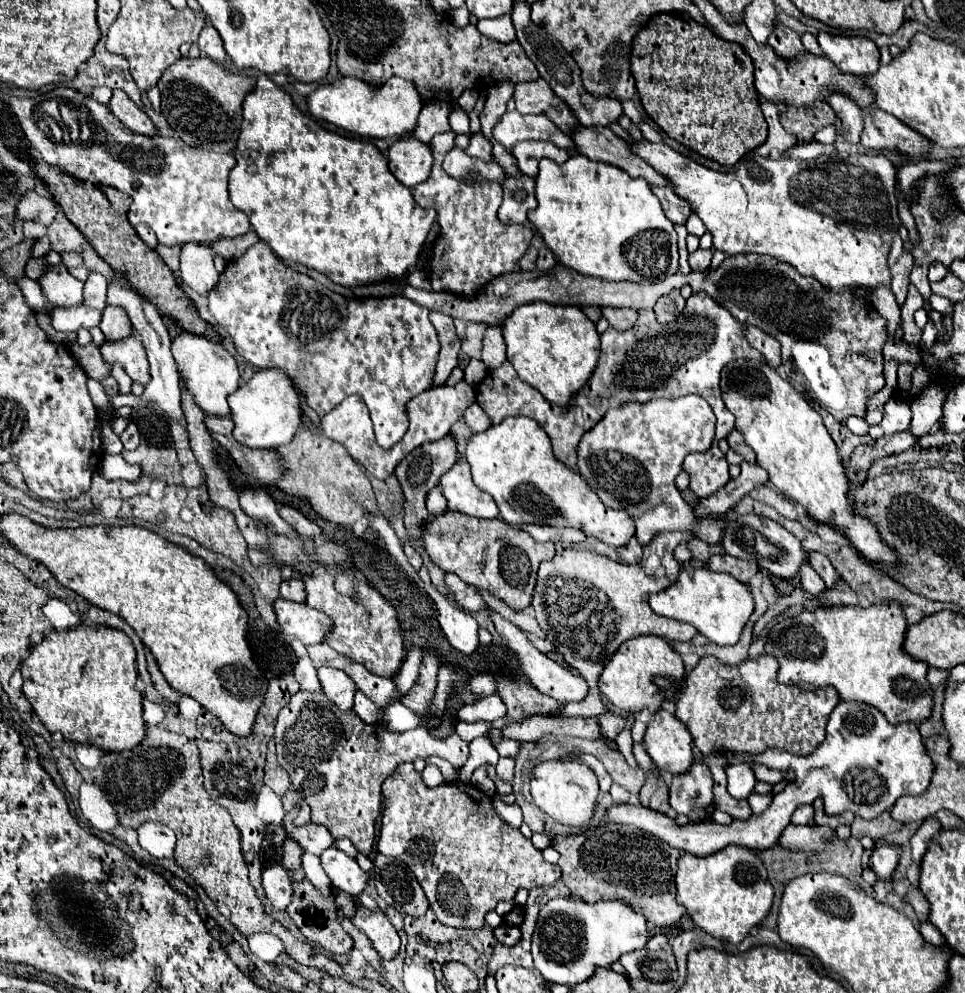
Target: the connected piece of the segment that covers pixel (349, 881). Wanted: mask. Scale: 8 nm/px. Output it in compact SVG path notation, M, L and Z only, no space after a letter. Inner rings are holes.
M327 848L321 854L321 866L325 874L331 878L333 886L351 896L359 896L369 880L369 874L359 868L357 860L349 858L337 848Z

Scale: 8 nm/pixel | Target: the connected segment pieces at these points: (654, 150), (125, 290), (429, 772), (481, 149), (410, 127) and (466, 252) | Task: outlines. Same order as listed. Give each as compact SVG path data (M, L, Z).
M639 140L639 142L629 142L629 150L633 154L637 154L639 158L643 158L647 164L651 164L661 176L665 176L671 184L673 184L673 192L683 198L693 212L703 220L707 232L713 236L713 248L715 250L723 250L727 254L745 254L745 252L757 252L757 254L767 254L773 256L777 260L789 262L791 266L795 266L803 276L815 276L823 286L831 288L831 290L841 290L843 286L865 286L865 288L875 288L877 284L891 284L891 274L887 268L887 254L893 242L893 236L897 234L897 224L899 224L899 216L897 216L897 200L895 200L895 166L883 156L883 154L857 154L857 156L833 156L831 158L831 174L829 174L829 166L821 164L817 160L811 162L803 162L803 160L789 160L789 158L781 158L775 160L771 166L745 166L743 162L739 166L735 166L729 172L718 172L709 170L697 162L693 162L691 158L671 150L667 144L655 144L649 140Z
M117 274L115 280L109 286L109 294L107 294L107 304L115 304L115 306L123 306L133 322L133 326L137 328L137 334L143 338L143 346L147 350L147 358L151 364L151 380L145 386L145 392L139 397L134 397L132 393L122 395L119 394L115 398L111 398L113 407L119 408L122 406L138 407L147 406L148 403L157 404L171 420L181 422L183 424L183 410L179 404L179 372L175 368L175 360L171 356L171 342L169 342L169 332L165 322L161 320L161 314L157 310L157 306L153 302L149 302L145 296L141 296L123 274Z
M425 766L425 770L421 772L421 776L423 776L423 782L427 784L427 786L431 786L431 788L435 788L435 786L439 786L439 784L443 784L445 782L445 778L443 778L443 774L439 772L439 768L437 766Z
M481 132L471 136L469 146L467 146L465 152L473 158L479 158L479 160L491 160L491 144L485 136L481 136Z
M341 76L331 84L319 86L309 96L309 110L317 120L327 120L343 130L349 130L365 138L383 138L383 140L385 138L397 140L413 132L421 108L423 108L423 100L417 88L411 82L397 76L389 78L379 88L363 84L363 80L351 76Z
M441 132L431 140L434 158L431 176L413 188L415 202L423 208L437 210L437 220L441 224L439 238L433 246L431 258L431 284L435 284L435 292L457 292L469 296L479 286L487 284L491 278L499 274L519 272L519 260L531 244L533 230L529 226L503 224L497 218L497 210L501 206L501 184L487 180L457 180L445 174L442 163L449 147L455 146L456 134Z

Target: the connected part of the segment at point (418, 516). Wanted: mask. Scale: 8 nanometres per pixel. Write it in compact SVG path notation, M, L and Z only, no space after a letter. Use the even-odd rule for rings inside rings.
M447 434L445 438L437 440L437 442L429 442L429 444L421 444L419 448L415 448L413 452L409 452L409 456L405 456L399 466L395 468L395 476L399 478L399 484L403 488L403 494L405 494L405 528L407 528L407 542L403 544L405 548L405 554L411 562L413 568L421 568L423 560L421 560L421 554L417 552L417 548L413 546L413 542L419 542L419 538L423 536L423 524L429 520L429 512L425 508L425 494L439 482L439 478L455 464L455 458L457 458L457 442L455 442L455 436L453 434Z

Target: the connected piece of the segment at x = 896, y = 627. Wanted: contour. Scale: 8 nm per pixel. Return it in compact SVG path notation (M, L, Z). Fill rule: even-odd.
M885 600L881 604L873 604L869 608L861 606L823 606L817 610L805 610L799 616L787 618L779 622L765 646L765 652L775 656L781 664L777 680L781 684L799 686L803 690L817 690L825 686L835 686L841 700L855 700L875 706L885 714L891 724L901 722L923 722L933 712L933 688L927 682L927 664L911 658L903 650L907 632L907 620L903 614L903 606L895 600Z

